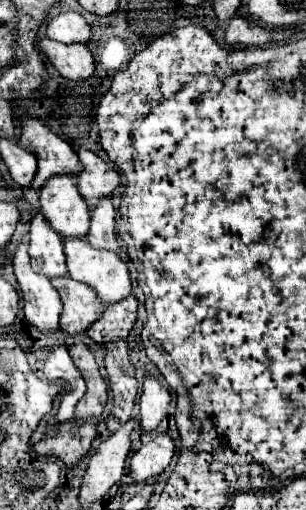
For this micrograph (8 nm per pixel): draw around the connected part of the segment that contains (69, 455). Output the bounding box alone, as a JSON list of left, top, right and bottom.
[35,420,95,468]

